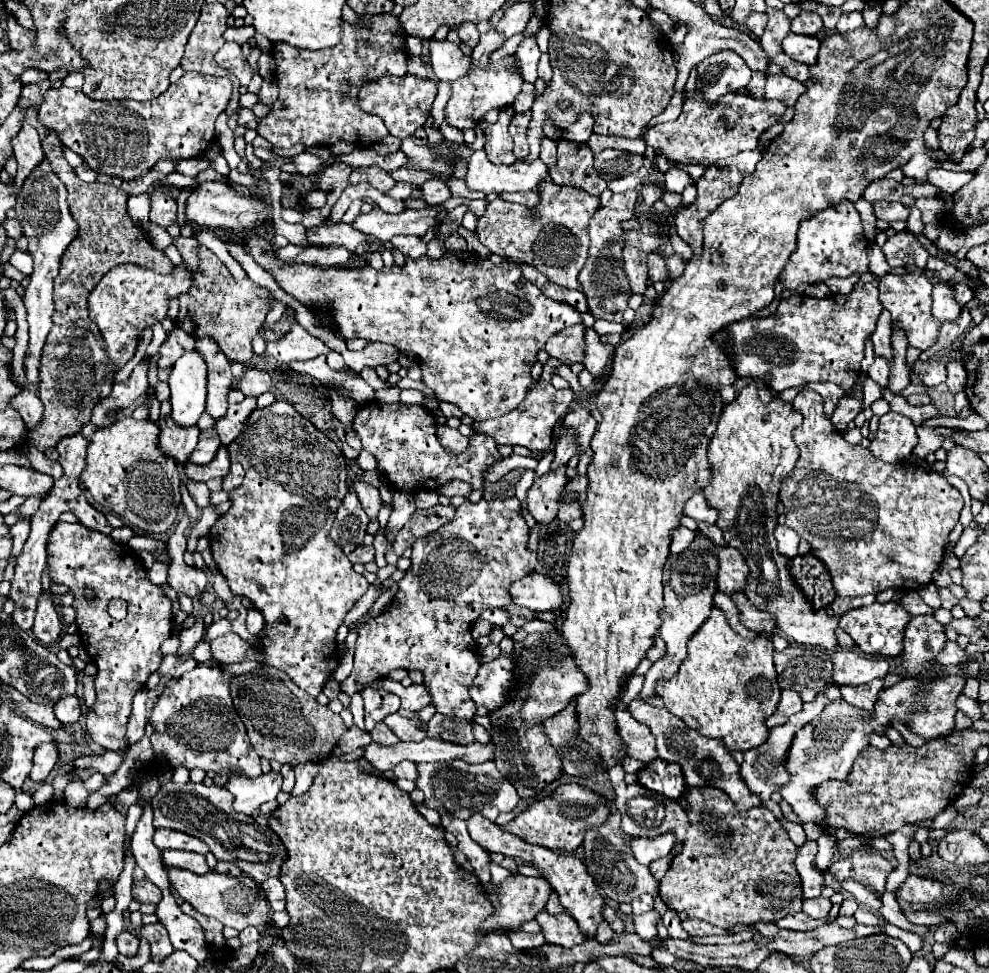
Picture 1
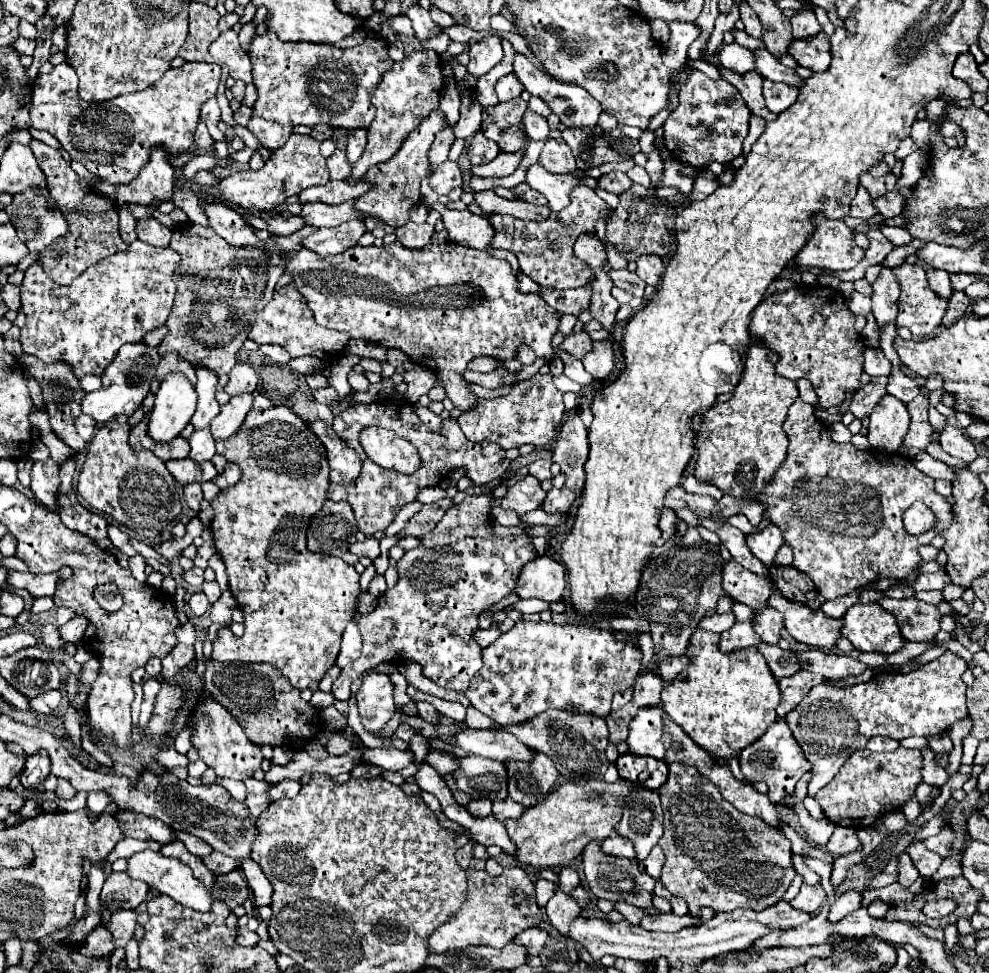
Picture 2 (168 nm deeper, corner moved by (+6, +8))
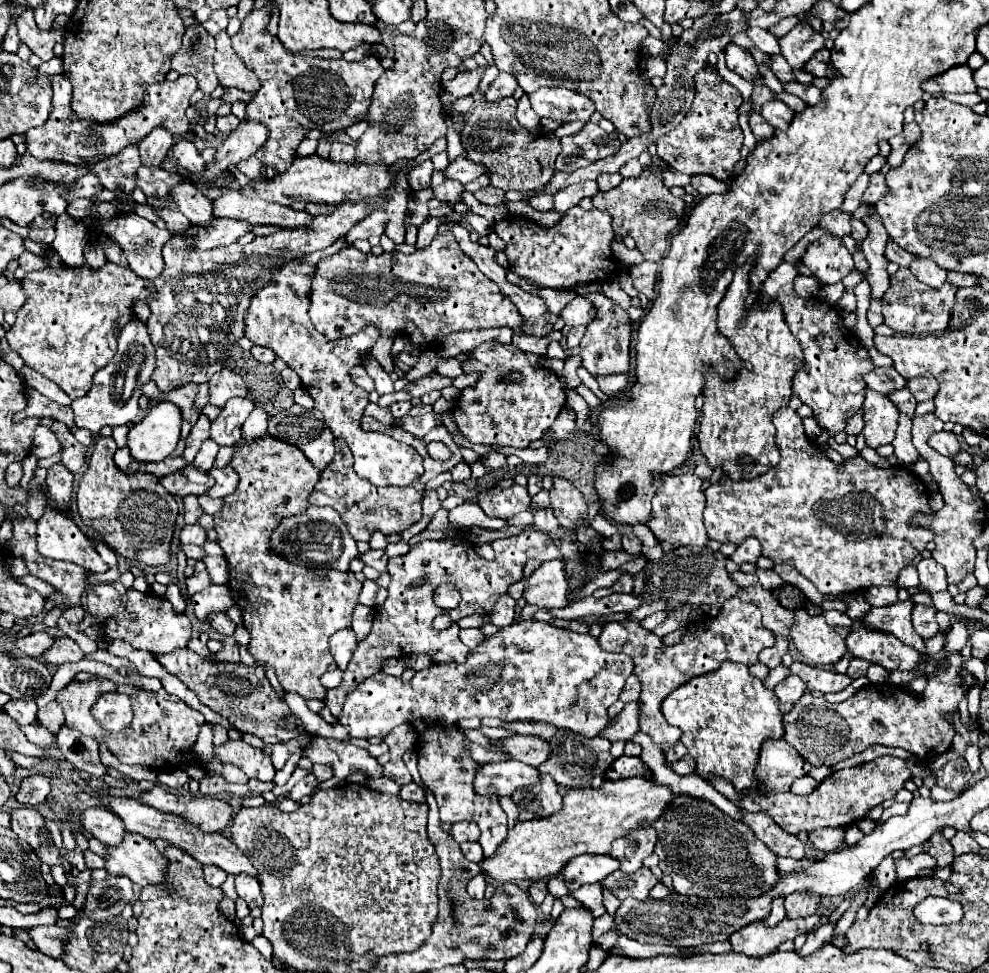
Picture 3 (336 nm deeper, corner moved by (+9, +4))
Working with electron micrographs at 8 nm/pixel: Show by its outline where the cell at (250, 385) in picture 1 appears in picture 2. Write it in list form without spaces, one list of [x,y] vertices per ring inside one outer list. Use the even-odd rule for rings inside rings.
[[[236,364],[230,374],[228,374],[228,384],[226,384],[226,392],[230,396],[236,394],[244,394],[244,392],[254,392],[258,388],[258,376],[254,372],[254,368],[250,364]]]

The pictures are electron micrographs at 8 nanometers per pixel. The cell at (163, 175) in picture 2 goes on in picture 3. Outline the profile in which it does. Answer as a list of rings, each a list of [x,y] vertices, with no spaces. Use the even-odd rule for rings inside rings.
[[[157,126],[157,130],[153,130],[153,134],[147,134],[139,142],[139,152],[141,152],[143,164],[153,166],[153,168],[161,168],[161,162],[169,154],[171,146],[173,146],[173,136]]]

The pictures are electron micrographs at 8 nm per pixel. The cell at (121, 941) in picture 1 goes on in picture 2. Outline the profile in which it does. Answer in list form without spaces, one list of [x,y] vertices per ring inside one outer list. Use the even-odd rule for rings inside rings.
[[[98,924],[86,942],[80,946],[80,952],[86,956],[108,956],[114,952],[114,942],[112,942],[112,932],[104,926]]]

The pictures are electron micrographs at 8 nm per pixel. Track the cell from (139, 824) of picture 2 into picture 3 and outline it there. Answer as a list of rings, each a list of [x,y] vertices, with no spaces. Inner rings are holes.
[[[101,806],[81,810],[77,822],[85,834],[91,834],[93,838],[101,840],[107,846],[117,846],[125,836],[125,828],[121,820]]]

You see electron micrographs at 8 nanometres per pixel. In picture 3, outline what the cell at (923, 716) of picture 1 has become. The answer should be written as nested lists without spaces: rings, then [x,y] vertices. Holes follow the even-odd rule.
[[[951,654],[949,662],[949,670],[937,670],[937,674],[929,678],[925,696],[919,700],[891,684],[869,684],[839,704],[829,704],[807,692],[793,710],[783,716],[785,740],[813,766],[825,764],[833,768],[839,760],[847,760],[873,744],[903,748],[919,762],[927,764],[951,748],[955,730],[945,720],[945,714],[955,716],[953,712],[965,696],[963,680],[959,676],[959,666],[963,664],[961,654]]]

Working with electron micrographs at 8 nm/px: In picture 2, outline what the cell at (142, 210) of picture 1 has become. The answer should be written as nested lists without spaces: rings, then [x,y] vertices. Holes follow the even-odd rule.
[[[128,202],[118,204],[118,208],[120,208],[120,236],[122,236],[124,242],[130,244],[138,238],[136,236],[136,218],[132,216]]]

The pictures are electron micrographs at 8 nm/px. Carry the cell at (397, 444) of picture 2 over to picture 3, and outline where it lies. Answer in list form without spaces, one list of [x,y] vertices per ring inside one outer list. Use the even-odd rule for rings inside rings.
[[[297,260],[285,262],[281,270],[269,280],[267,286],[257,290],[257,294],[249,302],[249,310],[245,314],[243,334],[255,346],[265,346],[275,352],[289,368],[293,368],[303,388],[311,394],[313,406],[323,412],[325,424],[333,432],[335,438],[347,442],[355,458],[355,472],[361,478],[367,478],[375,486],[407,486],[423,472],[423,458],[413,446],[397,442],[383,434],[383,442],[379,442],[379,434],[365,432],[359,426],[359,420],[369,404],[367,392],[359,388],[351,380],[351,368],[361,364],[363,354],[367,354],[377,342],[379,334],[375,326],[367,326],[365,332],[353,334],[343,340],[327,340],[319,334],[309,320],[309,290],[315,274],[315,266],[301,264]]]

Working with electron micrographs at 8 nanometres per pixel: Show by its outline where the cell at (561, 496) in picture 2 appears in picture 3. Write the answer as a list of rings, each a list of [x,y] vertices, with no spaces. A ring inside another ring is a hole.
[[[545,508],[545,510],[537,510],[537,512],[535,512],[535,526],[537,526],[539,530],[551,534],[553,530],[559,528],[559,522],[557,522],[553,510],[551,510],[551,508]]]

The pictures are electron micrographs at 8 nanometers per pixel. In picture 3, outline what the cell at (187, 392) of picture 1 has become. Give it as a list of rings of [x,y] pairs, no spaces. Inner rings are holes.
[[[161,402],[129,428],[127,446],[131,456],[139,462],[161,462],[165,460],[179,442],[181,430],[181,410],[171,402]]]

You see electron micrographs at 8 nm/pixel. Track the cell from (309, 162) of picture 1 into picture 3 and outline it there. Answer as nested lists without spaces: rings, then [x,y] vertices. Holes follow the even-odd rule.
[[[201,24],[187,28],[181,50],[171,58],[171,68],[179,74],[191,74],[197,78],[199,88],[207,96],[219,86],[213,72],[215,38],[203,30]]]

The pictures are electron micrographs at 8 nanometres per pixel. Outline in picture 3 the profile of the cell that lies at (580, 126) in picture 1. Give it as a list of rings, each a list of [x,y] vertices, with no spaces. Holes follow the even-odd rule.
[[[539,88],[529,98],[533,110],[541,118],[553,118],[559,122],[587,122],[589,116],[595,112],[595,106],[587,96],[567,88]]]

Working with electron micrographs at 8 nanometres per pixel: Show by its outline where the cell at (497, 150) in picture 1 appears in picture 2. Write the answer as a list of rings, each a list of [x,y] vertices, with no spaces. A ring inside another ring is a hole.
[[[478,130],[478,132],[474,134],[470,146],[468,146],[468,156],[470,156],[472,164],[486,164],[486,162],[494,160],[498,154],[500,154],[498,144],[492,142],[492,140],[488,140],[488,138],[484,136],[484,132]]]

